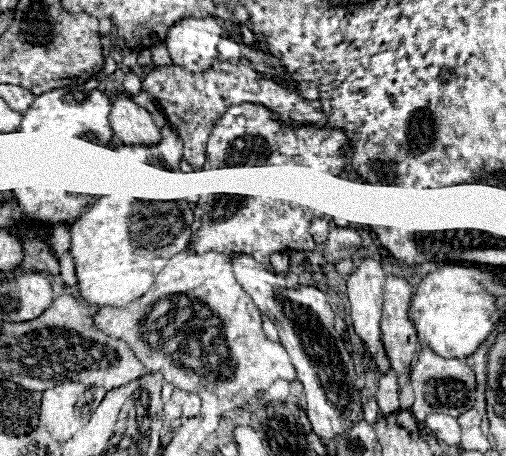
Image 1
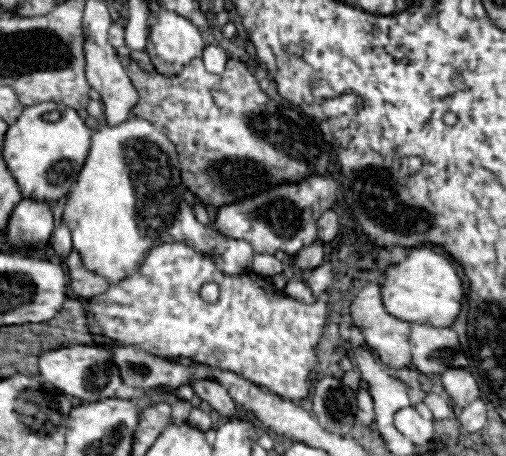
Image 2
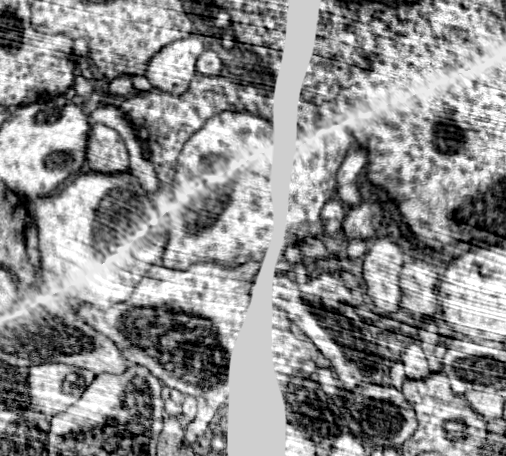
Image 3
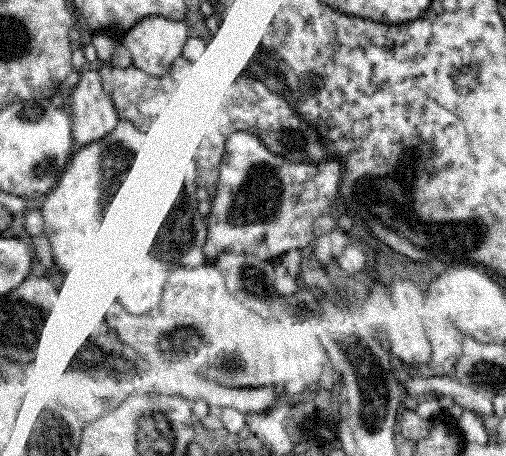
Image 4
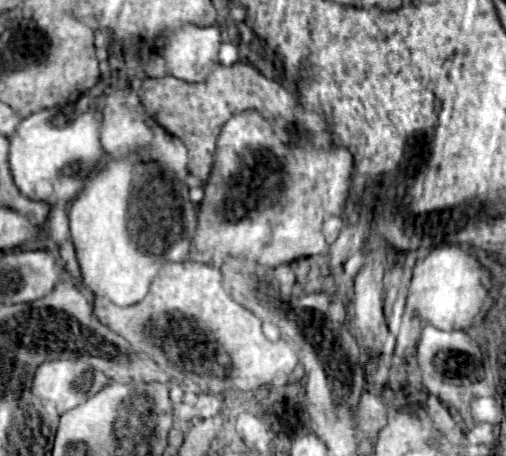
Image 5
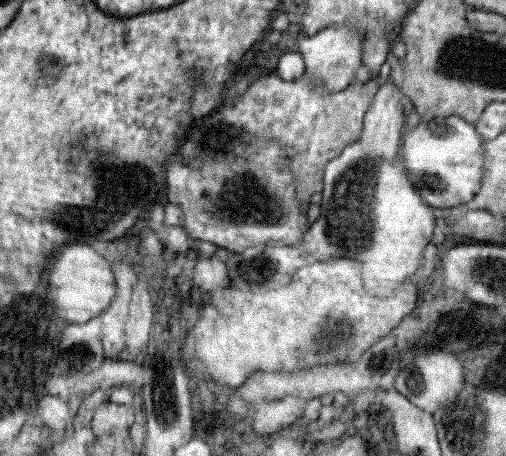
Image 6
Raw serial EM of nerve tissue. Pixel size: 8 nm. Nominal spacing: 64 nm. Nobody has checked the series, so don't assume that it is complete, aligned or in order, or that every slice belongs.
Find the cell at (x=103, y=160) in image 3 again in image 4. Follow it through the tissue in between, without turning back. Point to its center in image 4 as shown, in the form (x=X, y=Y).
(x=89, y=125)

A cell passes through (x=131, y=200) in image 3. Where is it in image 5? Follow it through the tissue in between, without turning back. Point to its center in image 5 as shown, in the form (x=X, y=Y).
(x=138, y=205)

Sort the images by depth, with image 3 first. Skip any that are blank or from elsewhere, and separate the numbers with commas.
3, 1, 5, 4, 6, 2

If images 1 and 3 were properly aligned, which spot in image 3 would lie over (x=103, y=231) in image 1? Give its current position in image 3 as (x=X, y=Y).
(x=68, y=224)

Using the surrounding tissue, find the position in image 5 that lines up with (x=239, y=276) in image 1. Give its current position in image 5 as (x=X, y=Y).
(x=238, y=293)

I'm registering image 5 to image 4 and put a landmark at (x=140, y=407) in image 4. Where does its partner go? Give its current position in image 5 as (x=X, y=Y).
(x=118, y=395)

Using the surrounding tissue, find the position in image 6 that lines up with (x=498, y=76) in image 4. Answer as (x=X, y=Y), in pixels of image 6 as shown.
(x=19, y=64)

